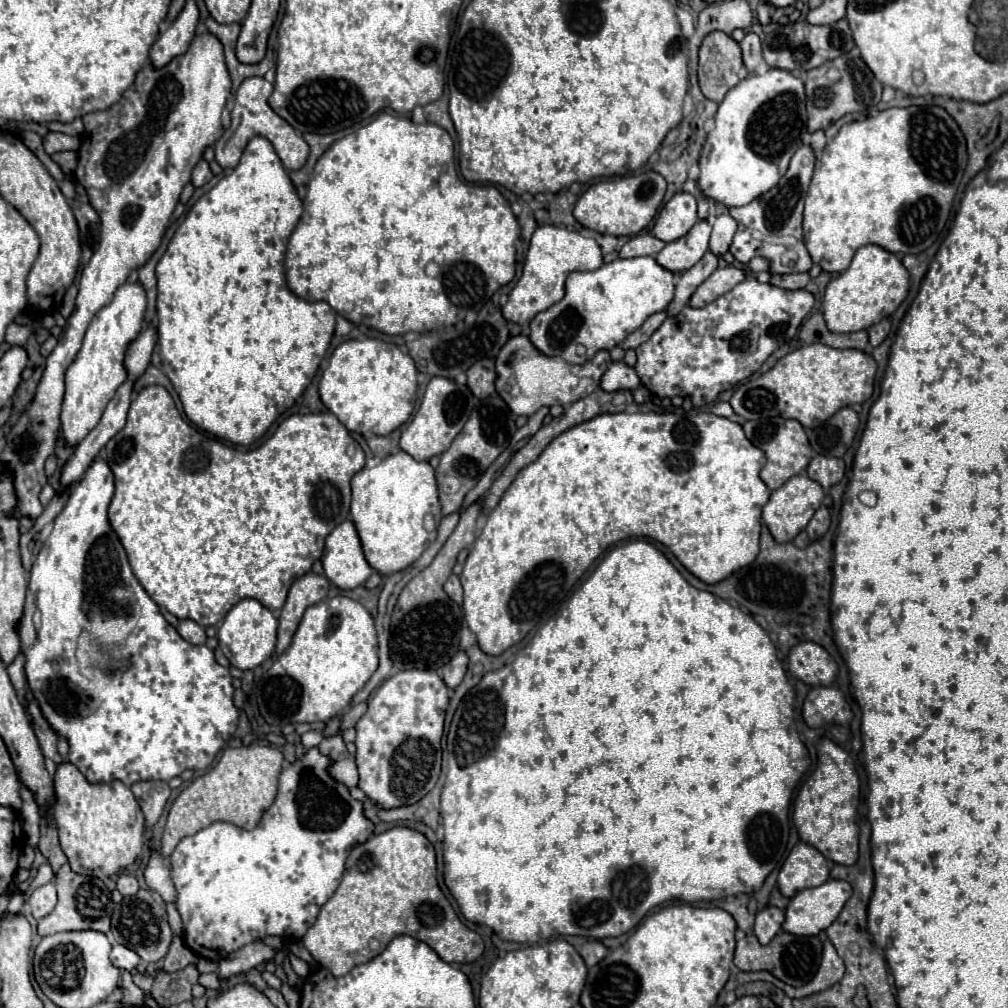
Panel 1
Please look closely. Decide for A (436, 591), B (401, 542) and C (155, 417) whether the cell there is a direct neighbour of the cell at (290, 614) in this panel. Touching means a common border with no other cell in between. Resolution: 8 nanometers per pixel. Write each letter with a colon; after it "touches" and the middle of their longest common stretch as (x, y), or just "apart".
A: apart
B: apart
C: touches (290, 587)

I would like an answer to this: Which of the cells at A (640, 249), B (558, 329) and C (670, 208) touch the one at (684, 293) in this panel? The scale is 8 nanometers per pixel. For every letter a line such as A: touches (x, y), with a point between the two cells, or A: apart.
A: apart
B: touches (673, 293)
C: apart

